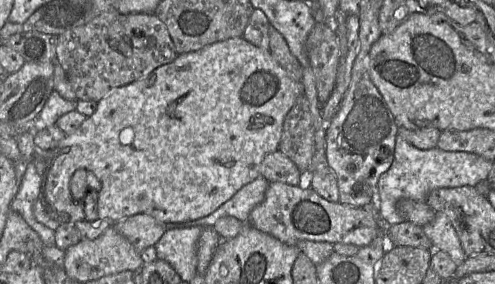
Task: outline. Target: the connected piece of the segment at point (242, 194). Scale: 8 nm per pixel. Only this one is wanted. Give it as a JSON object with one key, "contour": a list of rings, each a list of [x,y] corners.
{"contour":[[[259,176],[240,188],[228,201],[208,216],[192,220],[192,222],[182,222],[180,225],[166,225],[167,229],[193,226],[214,227],[214,224],[225,216],[238,218],[246,224],[252,209],[263,201],[268,185],[269,182],[264,177]]]}

